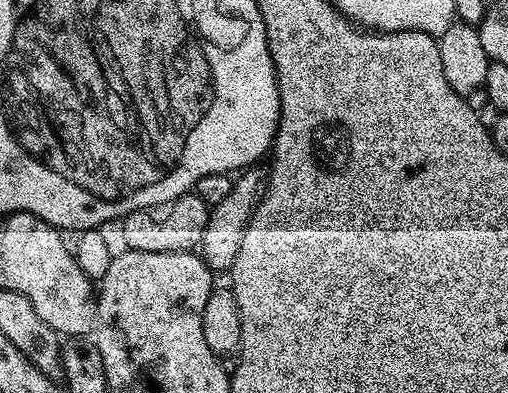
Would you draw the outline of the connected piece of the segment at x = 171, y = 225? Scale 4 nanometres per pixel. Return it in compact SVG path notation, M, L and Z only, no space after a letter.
M195 191L184 192L170 202L158 202L158 206L146 206L134 210L119 221L123 247L147 252L190 252L199 249L202 234L206 234L210 205L202 202Z

